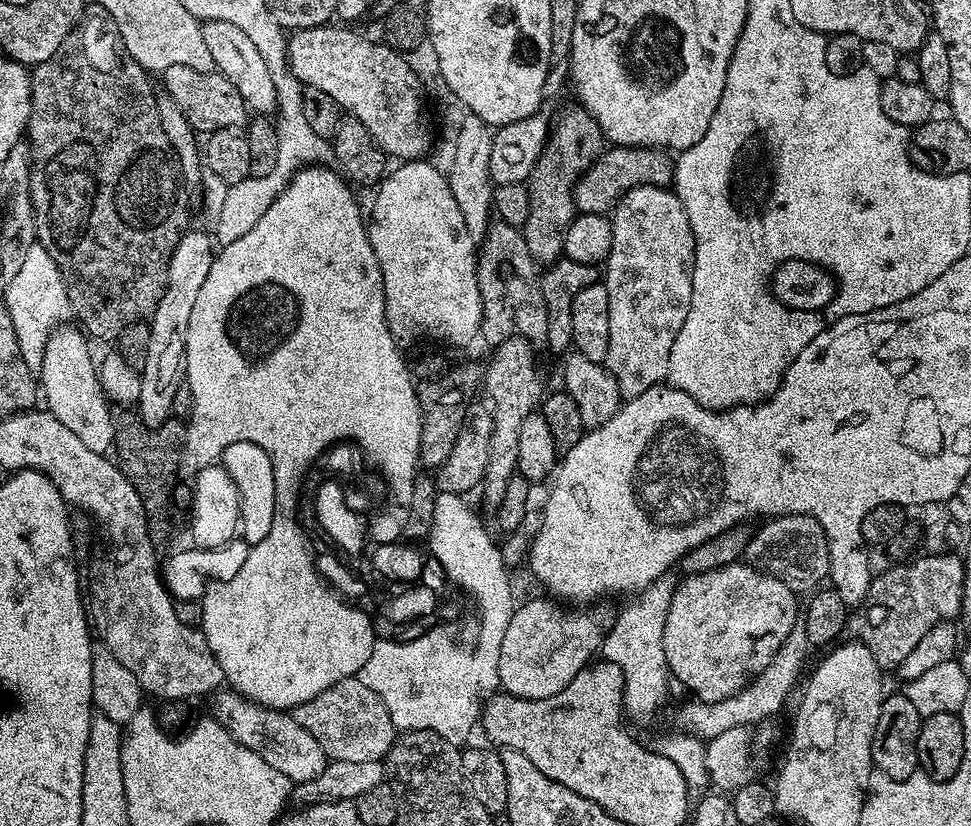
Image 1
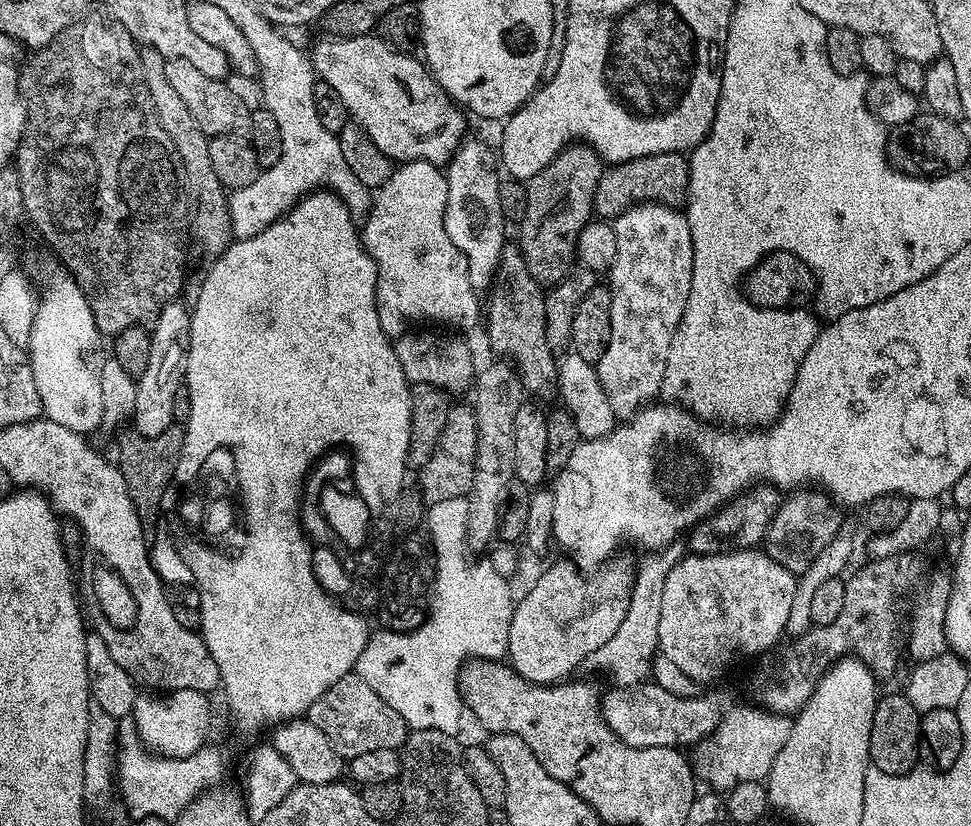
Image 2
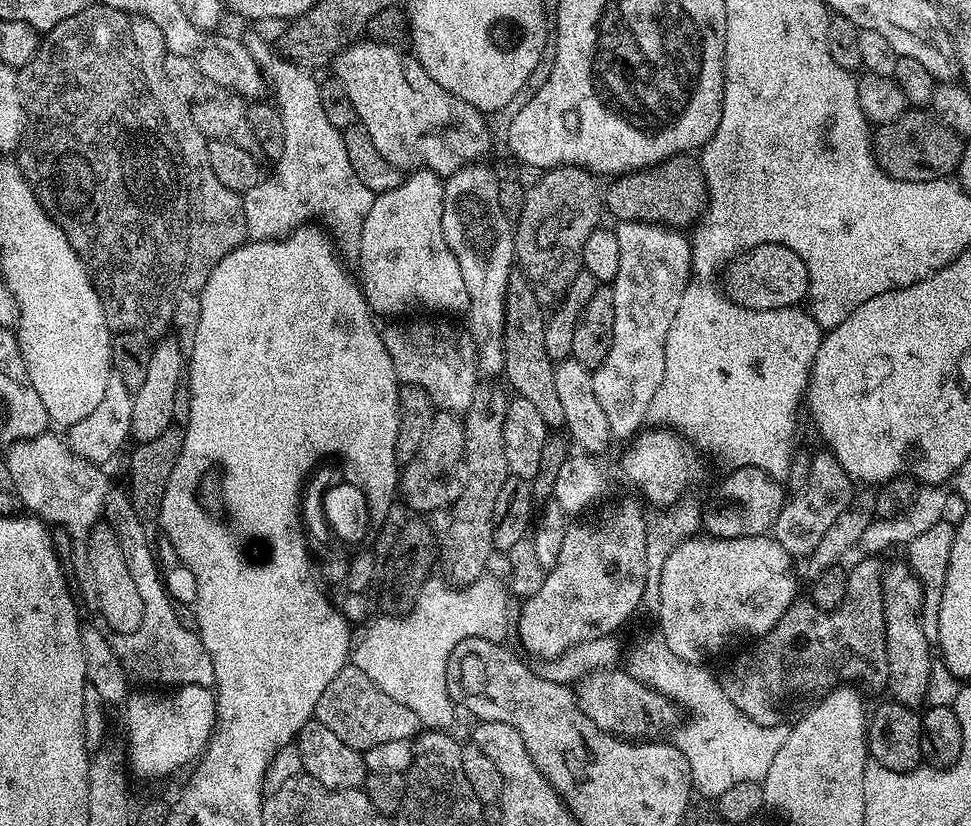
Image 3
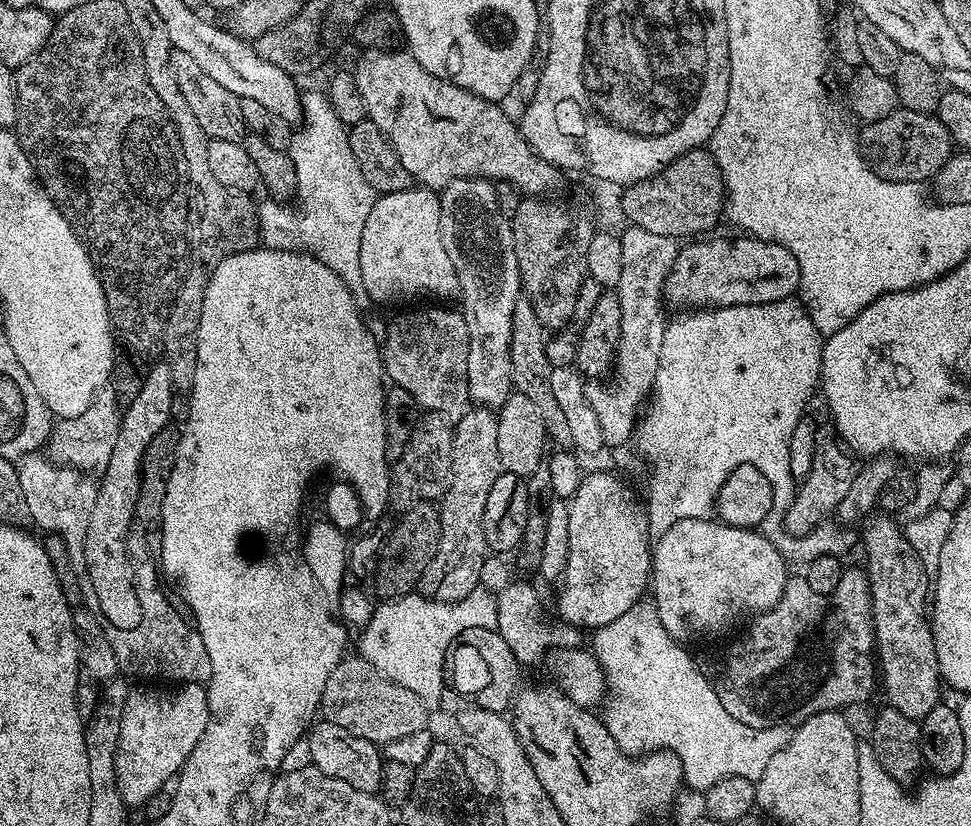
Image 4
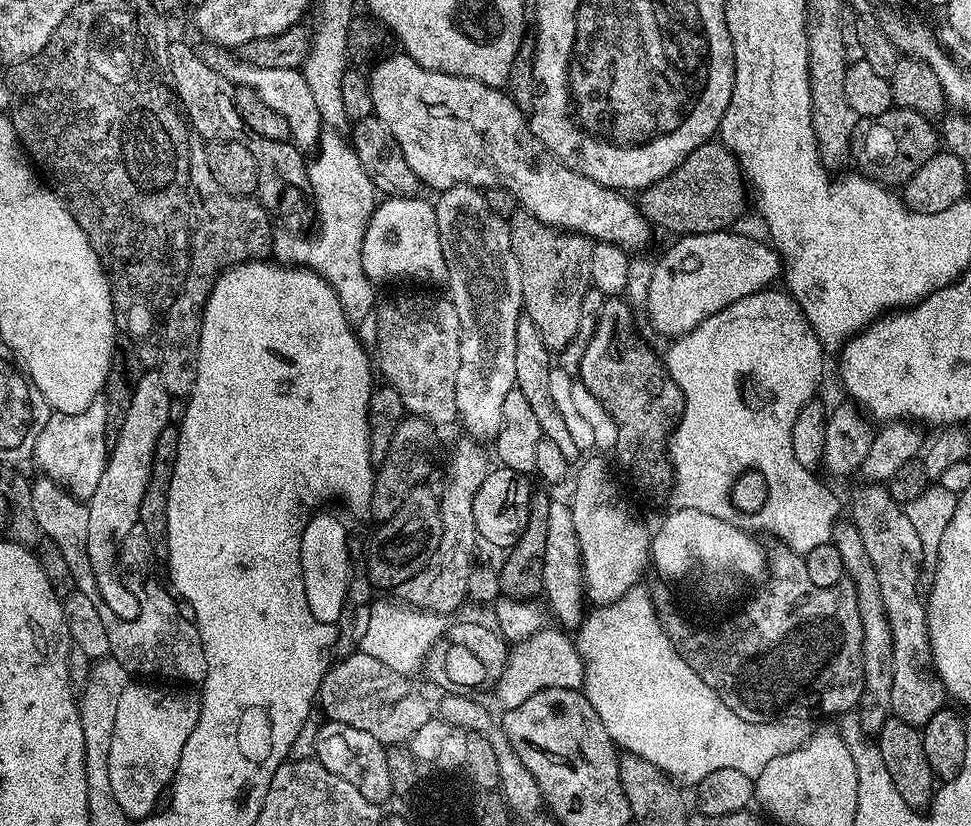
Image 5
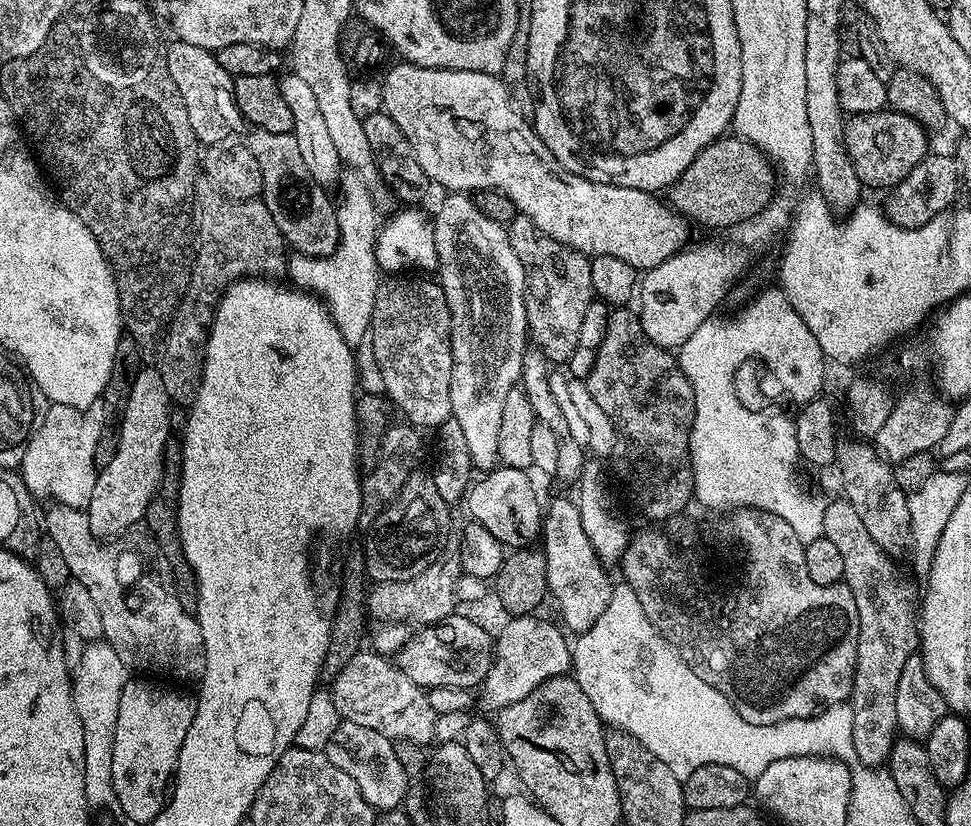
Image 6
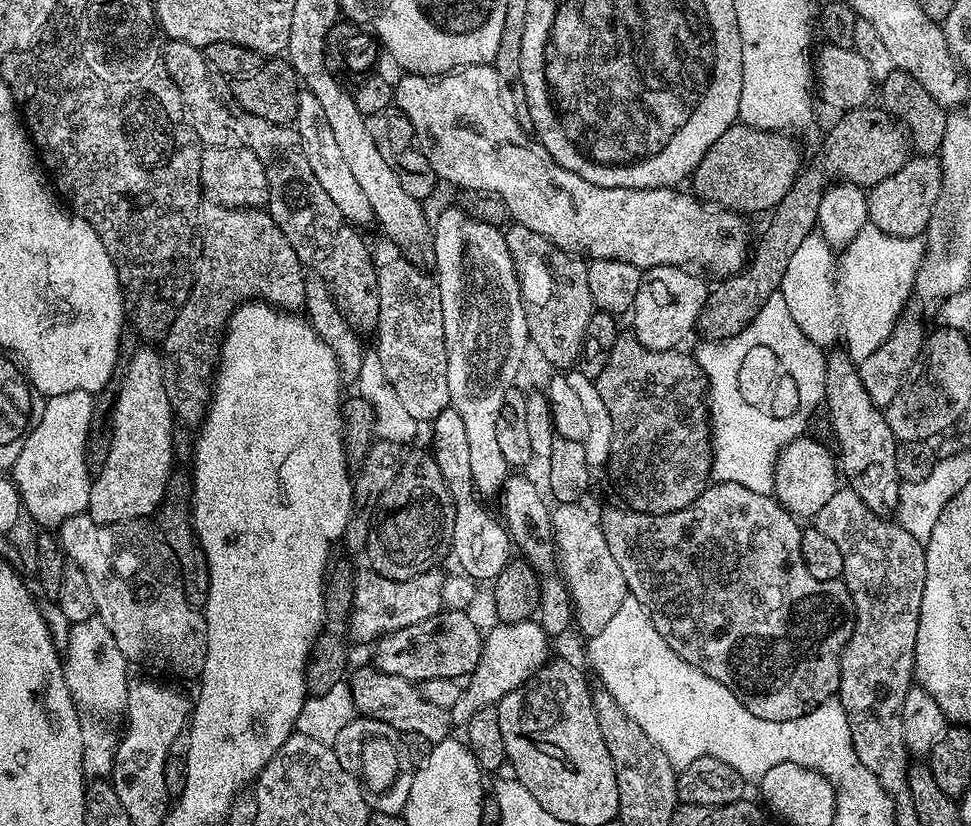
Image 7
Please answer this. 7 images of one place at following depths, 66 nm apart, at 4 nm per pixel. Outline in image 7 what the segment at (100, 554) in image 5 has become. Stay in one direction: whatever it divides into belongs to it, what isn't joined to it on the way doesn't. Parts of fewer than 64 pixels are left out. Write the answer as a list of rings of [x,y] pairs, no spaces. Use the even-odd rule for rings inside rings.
[[[138,349],[131,353],[132,361],[124,372],[124,381],[118,384],[118,391],[112,408],[112,445],[110,454],[102,470],[92,481],[87,515],[98,524],[111,526],[122,520],[134,520],[155,513],[164,503],[164,491],[168,489],[168,479],[172,477],[172,407],[166,398],[164,385],[164,362],[159,351]]]

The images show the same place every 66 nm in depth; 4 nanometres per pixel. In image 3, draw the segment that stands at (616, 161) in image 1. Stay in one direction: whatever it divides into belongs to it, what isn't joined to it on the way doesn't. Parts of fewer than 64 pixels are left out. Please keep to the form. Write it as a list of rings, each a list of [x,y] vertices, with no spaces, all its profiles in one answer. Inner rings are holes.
[[[688,154],[672,156],[660,164],[652,165],[651,168],[643,168],[640,172],[626,172],[615,177],[609,184],[612,185],[603,193],[602,204],[607,211],[609,208],[620,222],[641,220],[647,224],[665,224],[667,228],[684,230],[695,225],[708,202],[708,187],[704,184],[704,175],[700,172],[699,163]]]

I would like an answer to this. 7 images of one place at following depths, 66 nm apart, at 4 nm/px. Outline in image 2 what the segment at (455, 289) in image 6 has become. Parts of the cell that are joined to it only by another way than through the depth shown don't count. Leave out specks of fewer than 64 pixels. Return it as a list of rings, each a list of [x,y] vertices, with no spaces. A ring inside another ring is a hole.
[[[465,139],[460,149],[452,155],[446,165],[448,189],[446,190],[446,210],[444,225],[446,234],[450,234],[450,242],[458,246],[458,250],[466,258],[470,270],[470,282],[477,290],[492,287],[492,279],[496,276],[496,267],[506,243],[504,227],[506,221],[502,214],[502,205],[498,203],[498,190],[502,179],[501,173],[495,172],[498,156],[484,140]]]

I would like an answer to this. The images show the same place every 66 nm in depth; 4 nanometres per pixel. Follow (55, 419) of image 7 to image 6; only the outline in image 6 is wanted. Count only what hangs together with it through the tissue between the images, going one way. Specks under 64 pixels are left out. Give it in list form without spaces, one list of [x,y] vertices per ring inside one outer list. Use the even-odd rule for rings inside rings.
[[[97,402],[88,408],[71,408],[49,403],[47,407],[26,446],[18,471],[37,501],[87,509],[98,471],[94,450],[106,427],[105,405]]]

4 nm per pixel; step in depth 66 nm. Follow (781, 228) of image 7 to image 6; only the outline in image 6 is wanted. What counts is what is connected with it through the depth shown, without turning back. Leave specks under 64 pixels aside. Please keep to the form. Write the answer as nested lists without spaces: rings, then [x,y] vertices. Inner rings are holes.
[[[885,110],[882,112],[867,112],[861,116],[849,115],[844,125],[844,144],[848,147],[848,153],[852,163],[856,165],[856,173],[861,185],[872,188],[891,189],[918,162],[929,155],[929,133],[917,120],[910,118],[901,112]]]

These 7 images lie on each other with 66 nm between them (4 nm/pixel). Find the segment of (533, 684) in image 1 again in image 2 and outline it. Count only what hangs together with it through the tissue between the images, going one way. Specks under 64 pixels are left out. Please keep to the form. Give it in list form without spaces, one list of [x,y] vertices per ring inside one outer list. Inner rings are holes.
[[[564,558],[552,564],[532,584],[532,589],[524,597],[515,601],[510,618],[510,634],[508,635],[507,663],[522,679],[532,684],[559,684],[567,681],[570,673],[582,664],[592,651],[598,650],[608,639],[612,638],[622,623],[622,618],[630,605],[632,584],[636,581],[633,565],[628,565],[621,558],[595,569],[585,575],[581,569]]]

